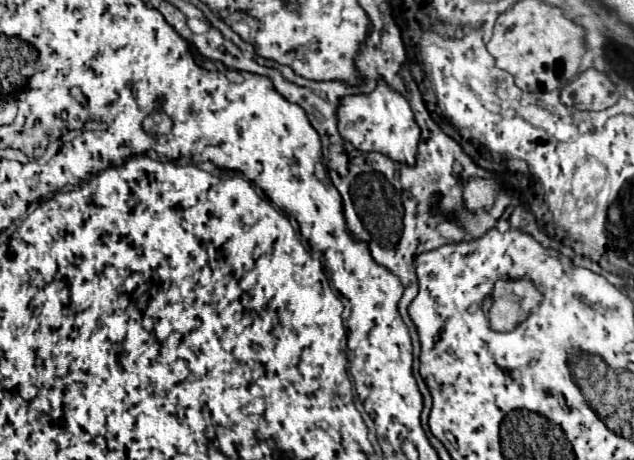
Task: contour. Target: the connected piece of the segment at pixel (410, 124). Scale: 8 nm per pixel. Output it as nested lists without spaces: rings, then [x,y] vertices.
[[[378,81],[372,93],[340,97],[336,109],[336,121],[338,121],[338,133],[348,143],[352,143],[358,151],[366,151],[366,153],[378,151],[396,163],[410,165],[410,167],[416,165],[416,151],[418,151],[418,141],[422,131],[414,119],[414,113],[406,97],[390,89],[386,81]]]

